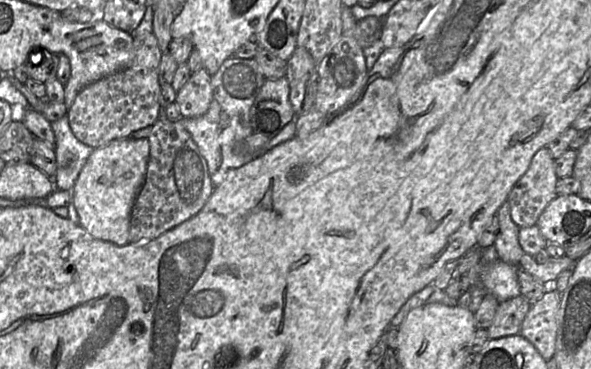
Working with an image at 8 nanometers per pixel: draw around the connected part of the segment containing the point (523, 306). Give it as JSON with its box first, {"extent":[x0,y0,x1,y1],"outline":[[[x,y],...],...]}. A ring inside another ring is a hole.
{"extent":[487,295,532,339],"outline":[[[523,295],[499,303],[492,324],[487,329],[489,339],[519,334],[532,302]]]}

